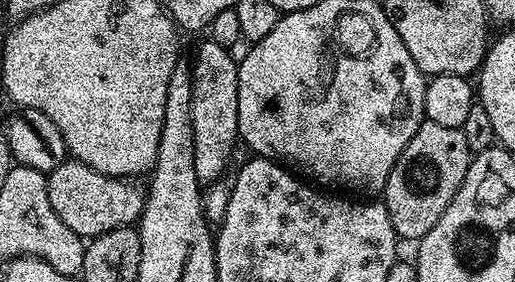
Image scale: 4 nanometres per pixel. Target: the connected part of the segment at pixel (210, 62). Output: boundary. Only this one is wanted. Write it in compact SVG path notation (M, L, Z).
M205 40L196 50L196 59L191 59L190 65L192 67L192 119L194 120L194 172L198 172L198 180L202 184L212 182L224 169L228 166L228 161L232 158L232 149L235 148L236 142L238 146L238 135L240 129L238 128L238 62L234 57L232 59L233 51L227 46L219 46L217 42Z

